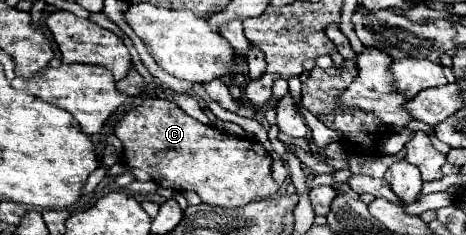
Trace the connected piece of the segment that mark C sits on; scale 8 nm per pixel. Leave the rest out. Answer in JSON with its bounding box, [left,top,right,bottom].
[114,99,280,207]

